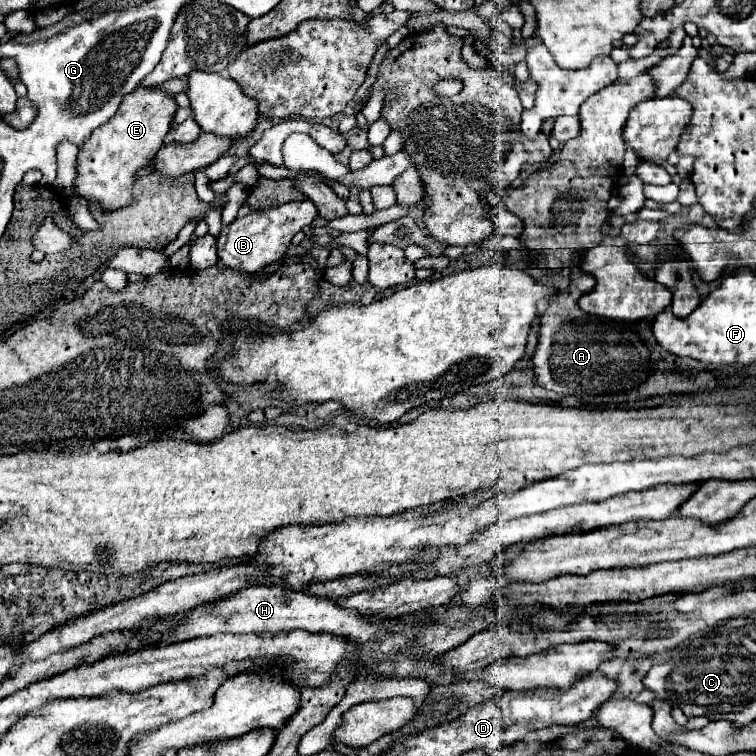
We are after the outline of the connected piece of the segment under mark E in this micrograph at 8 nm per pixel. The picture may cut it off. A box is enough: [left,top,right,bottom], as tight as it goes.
[73,87,177,213]

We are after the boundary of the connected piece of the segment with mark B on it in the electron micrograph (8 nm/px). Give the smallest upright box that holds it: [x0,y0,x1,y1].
[217,201,317,273]

